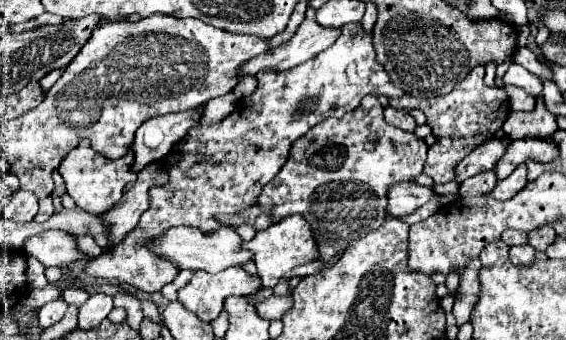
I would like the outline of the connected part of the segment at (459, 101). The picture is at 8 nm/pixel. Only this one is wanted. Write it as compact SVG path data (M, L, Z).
M475 67L471 75L455 87L449 95L443 97L411 97L405 95L403 99L389 99L389 105L395 109L421 109L427 115L427 125L433 129L433 135L437 137L437 143L429 147L429 157L427 157L427 175L435 183L449 183L455 181L455 167L461 159L465 159L475 147L494 137L499 131L509 115L509 99L505 89L499 87L487 87L483 83L485 69Z

